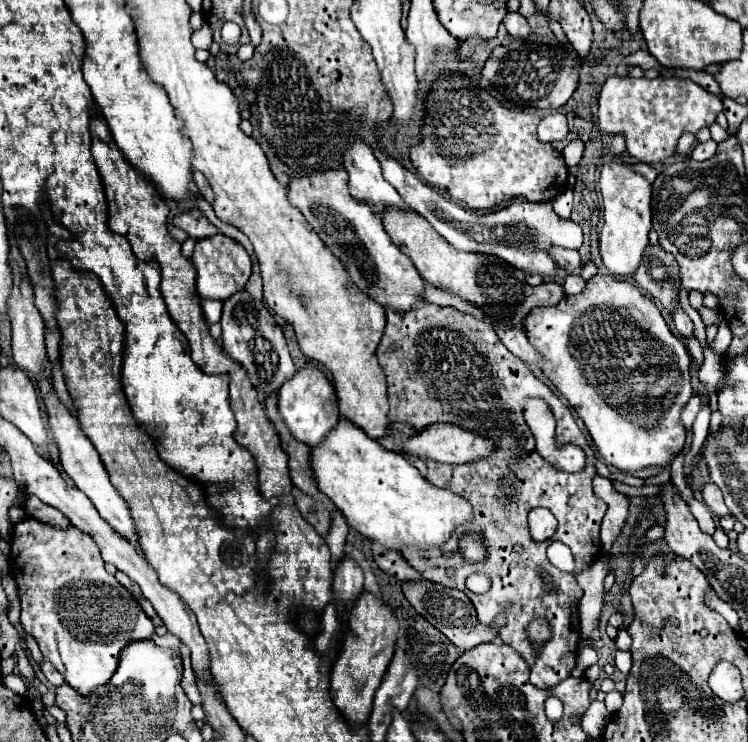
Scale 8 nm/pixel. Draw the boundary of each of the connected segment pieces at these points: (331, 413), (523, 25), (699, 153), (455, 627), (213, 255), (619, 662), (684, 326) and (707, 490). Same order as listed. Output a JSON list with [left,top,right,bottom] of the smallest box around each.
[[279,367,339,447],[503,13,531,39],[691,139,717,161],[401,581,497,651],[191,233,251,299],[615,651,632,674],[671,303,693,337],[701,483,729,517]]

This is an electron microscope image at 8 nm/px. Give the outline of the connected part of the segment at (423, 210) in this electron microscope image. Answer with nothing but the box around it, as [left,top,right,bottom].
[373,147,583,279]

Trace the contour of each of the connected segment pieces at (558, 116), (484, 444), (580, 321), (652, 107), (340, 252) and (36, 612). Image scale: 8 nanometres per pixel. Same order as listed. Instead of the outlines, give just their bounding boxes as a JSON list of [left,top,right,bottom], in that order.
[[537,113,569,143],[403,423,495,463],[525,275,691,473],[597,75,721,163],[289,167,423,311],[9,517,155,695]]

